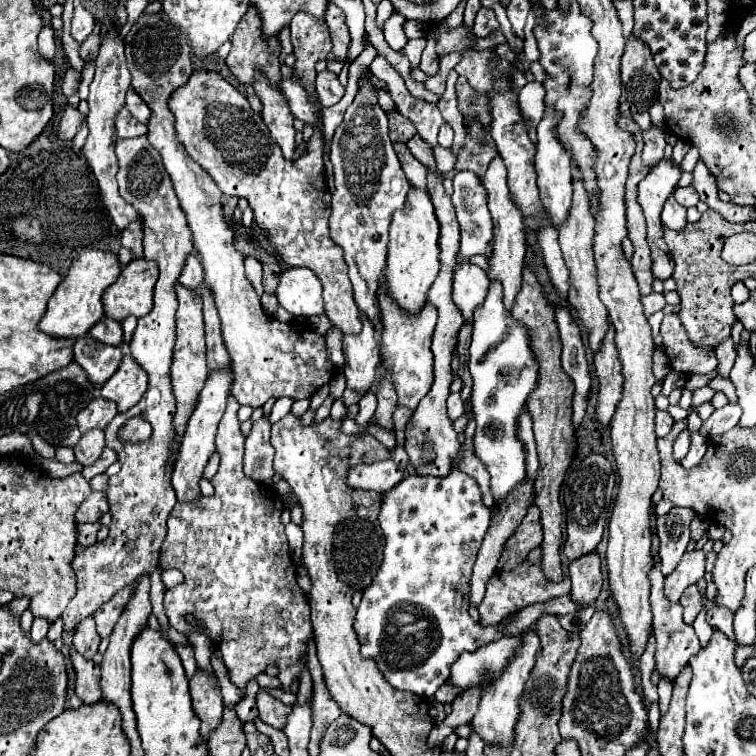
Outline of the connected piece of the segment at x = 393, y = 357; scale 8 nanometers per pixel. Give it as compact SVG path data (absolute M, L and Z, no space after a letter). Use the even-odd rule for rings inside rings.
M386 286L378 290L378 306L382 316L382 354L386 364L392 366L392 380L398 390L398 404L414 410L418 402L430 392L434 382L432 374L432 350L430 340L436 326L436 310L432 304L426 304L418 314L406 314L388 294Z

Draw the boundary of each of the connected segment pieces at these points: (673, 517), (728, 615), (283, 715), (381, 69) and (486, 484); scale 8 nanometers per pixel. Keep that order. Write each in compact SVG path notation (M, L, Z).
M672 508L668 514L656 518L656 534L660 538L660 562L662 562L662 574L670 574L682 554L686 552L686 546L690 542L690 522L694 518L694 512L690 508Z
M714 606L708 610L706 614L708 624L716 626L718 630L722 630L724 634L728 634L730 638L734 638L734 630L732 630L732 620L734 620L734 612L730 612L726 606Z
M264 690L258 692L256 706L258 706L258 714L260 714L262 722L266 722L268 726L272 726L276 730L284 730L286 728L286 720L290 716L290 706L286 706L280 700L272 698Z
M376 56L374 62L370 64L370 70L388 84L388 90L390 90L390 96L398 108L398 112L402 116L406 116L418 130L418 136L430 146L434 148L438 142L436 142L436 136L438 136L438 128L444 124L444 118L440 114L440 110L430 104L430 102L424 102L424 100L418 100L414 98L406 84L404 84L404 78L386 62L386 58L382 56Z
M470 420L468 426L466 426L466 446L458 452L458 458L456 458L456 460L462 460L462 462L454 462L454 464L456 464L458 470L462 470L462 472L466 472L468 476L473 477L476 483L478 483L478 486L480 486L483 503L491 508L494 506L494 499L490 492L490 474L486 472L484 464L482 464L482 462L474 456L474 452L472 452L474 428L476 428L476 424L474 424L474 420Z

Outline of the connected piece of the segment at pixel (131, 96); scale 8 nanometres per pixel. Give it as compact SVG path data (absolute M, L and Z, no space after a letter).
M132 88L126 92L126 108L130 110L130 114L138 120L138 122L142 122L142 124L146 124L146 118L150 118L150 110L148 110L148 106L146 106L146 102L138 96L138 92L134 92Z

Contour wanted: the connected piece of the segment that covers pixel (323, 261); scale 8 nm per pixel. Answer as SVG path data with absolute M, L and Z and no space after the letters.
M202 68L194 70L190 74L190 80L182 88L176 88L172 92L168 100L168 108L176 118L176 134L178 134L178 140L182 140L182 144L186 146L186 152L214 178L214 182L226 196L240 196L250 202L250 206L254 208L256 224L266 230L266 236L270 238L270 244L278 250L280 258L290 266L306 266L320 278L324 288L326 316L332 322L332 326L342 330L344 336L346 334L356 336L358 332L362 332L360 310L354 302L352 284L348 278L348 268L342 256L342 248L338 248L330 240L330 232L328 232L330 192L326 186L322 154L306 154L296 162L284 160L280 148L272 142L264 120L254 118L254 112L248 100L240 94L236 86L226 82L226 78L220 72L210 72Z

